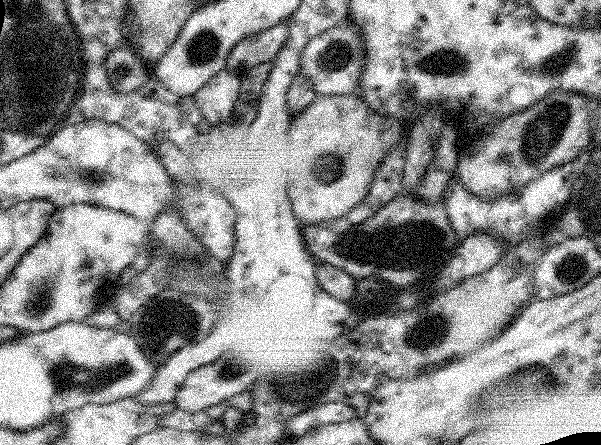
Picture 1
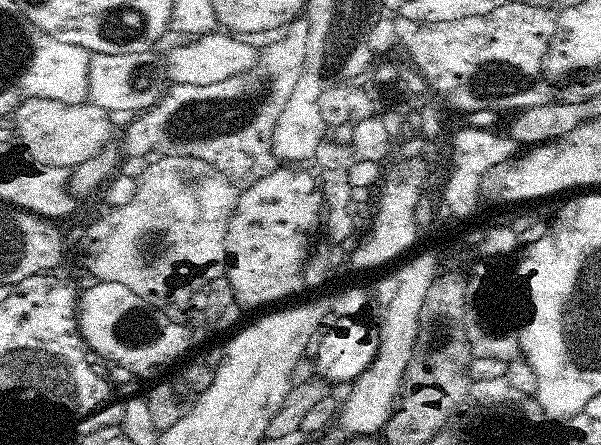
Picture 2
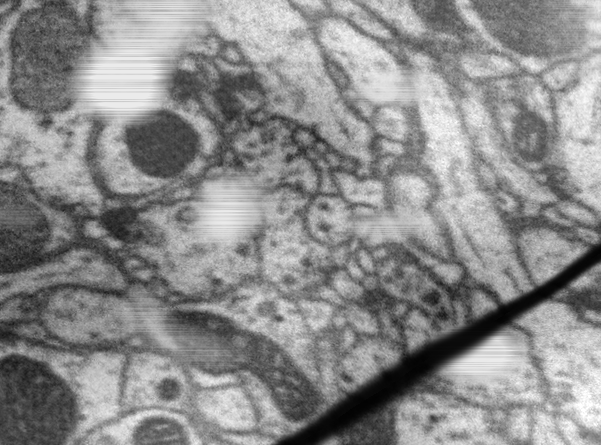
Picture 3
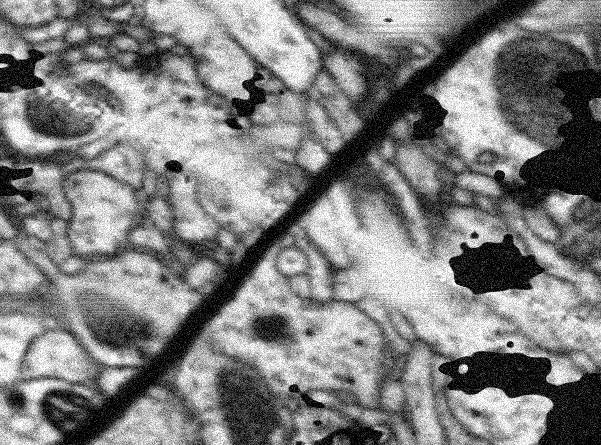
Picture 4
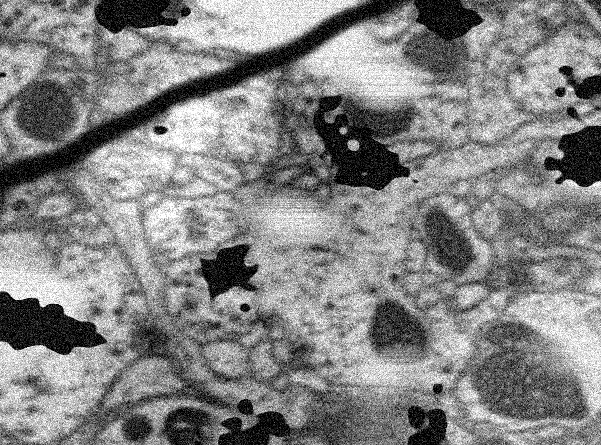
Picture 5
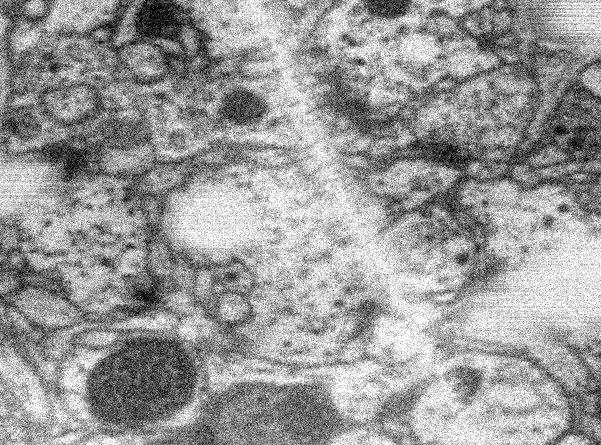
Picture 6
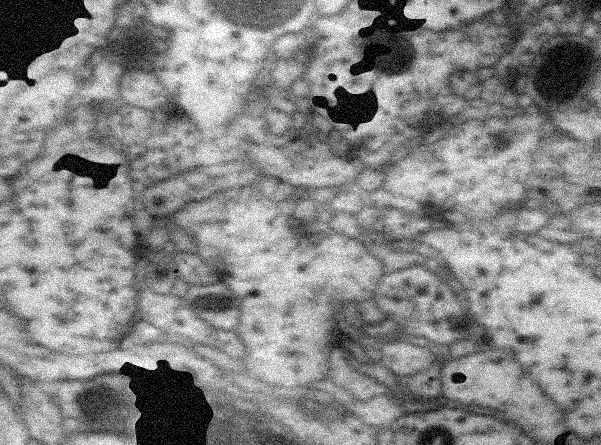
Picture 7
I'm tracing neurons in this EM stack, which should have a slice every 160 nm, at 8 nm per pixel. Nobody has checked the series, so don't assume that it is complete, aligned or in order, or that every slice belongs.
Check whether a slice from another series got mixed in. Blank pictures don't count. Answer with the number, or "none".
1

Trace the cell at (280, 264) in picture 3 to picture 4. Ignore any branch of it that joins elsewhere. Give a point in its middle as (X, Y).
(191, 225)

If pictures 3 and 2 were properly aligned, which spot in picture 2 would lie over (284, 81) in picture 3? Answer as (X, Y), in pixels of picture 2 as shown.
(251, 347)

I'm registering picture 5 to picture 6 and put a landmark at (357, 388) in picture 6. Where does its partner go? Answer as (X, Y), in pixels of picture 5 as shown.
(306, 403)

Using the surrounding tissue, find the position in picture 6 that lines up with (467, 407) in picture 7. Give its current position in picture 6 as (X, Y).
(483, 349)

